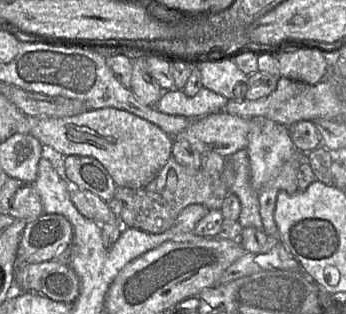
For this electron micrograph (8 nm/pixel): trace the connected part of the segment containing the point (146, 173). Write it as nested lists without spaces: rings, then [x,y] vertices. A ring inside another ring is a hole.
[[[104,107],[70,117],[35,117],[22,112],[16,132],[30,134],[63,156],[97,159],[116,186],[140,188],[151,182],[172,156],[173,138],[130,112]]]

